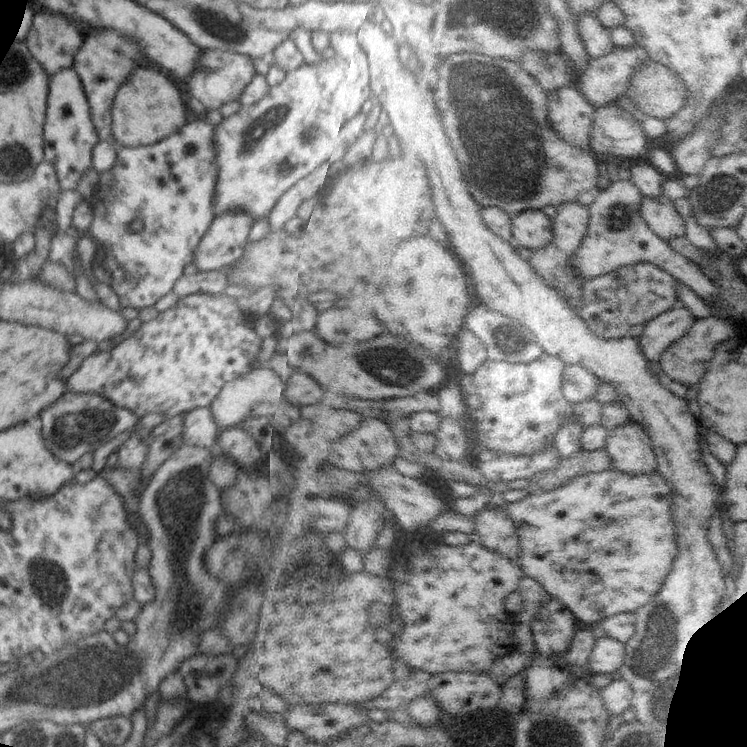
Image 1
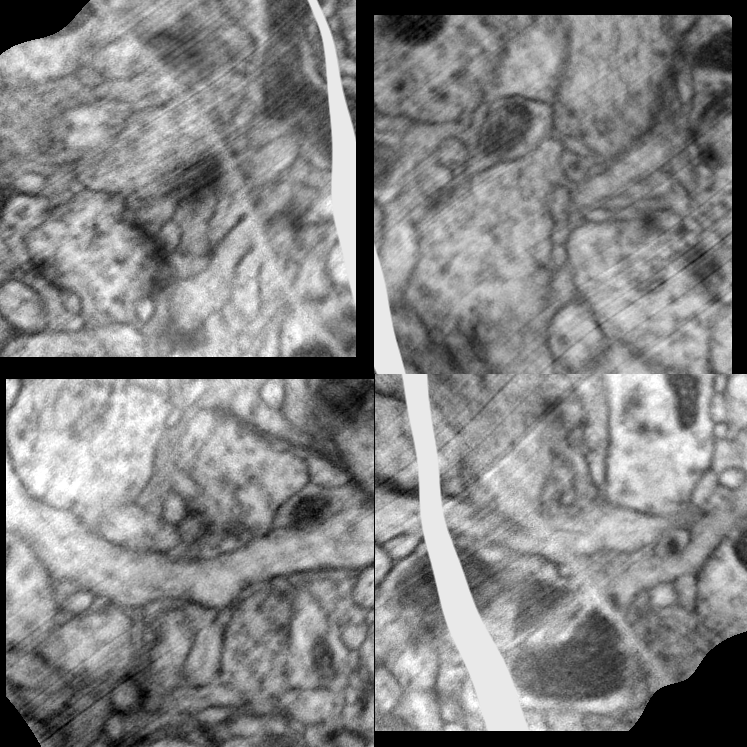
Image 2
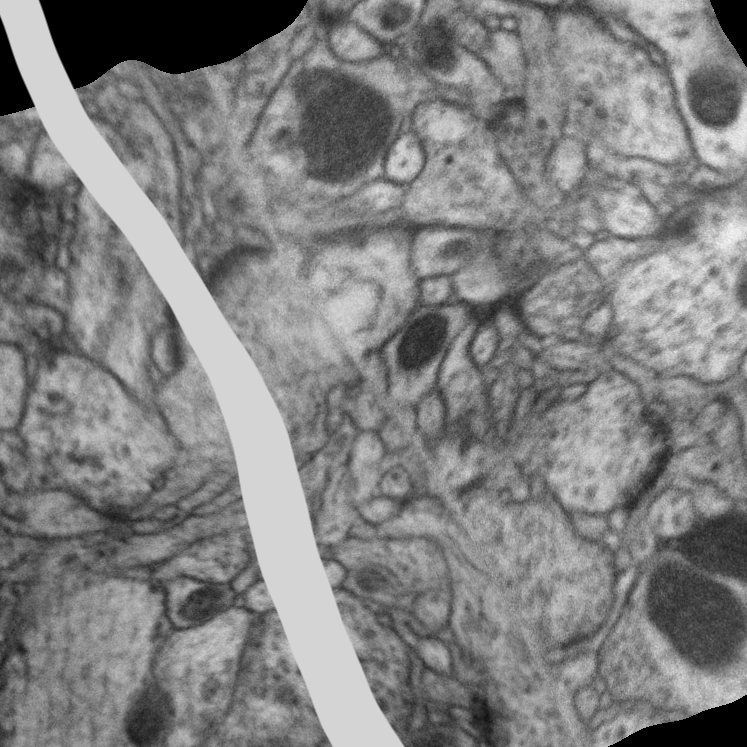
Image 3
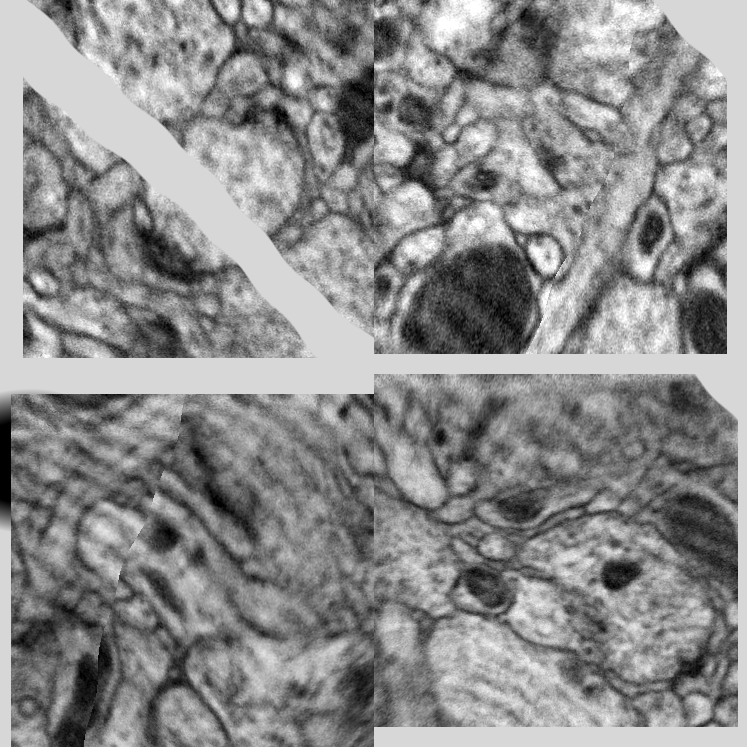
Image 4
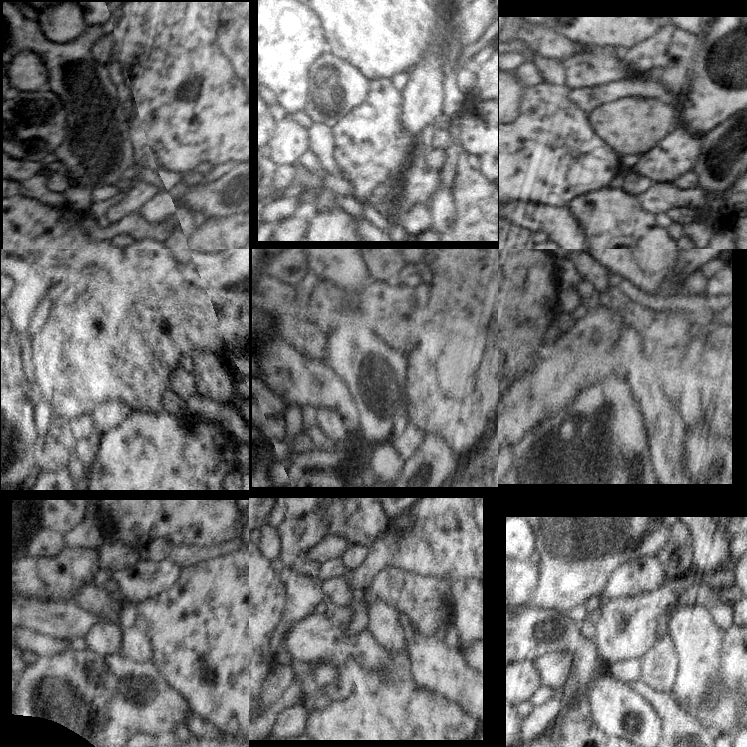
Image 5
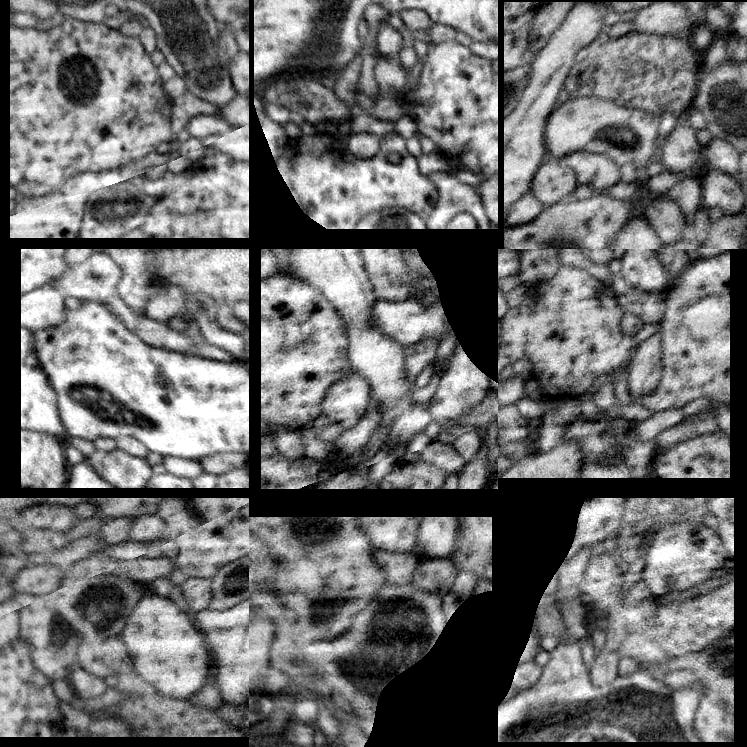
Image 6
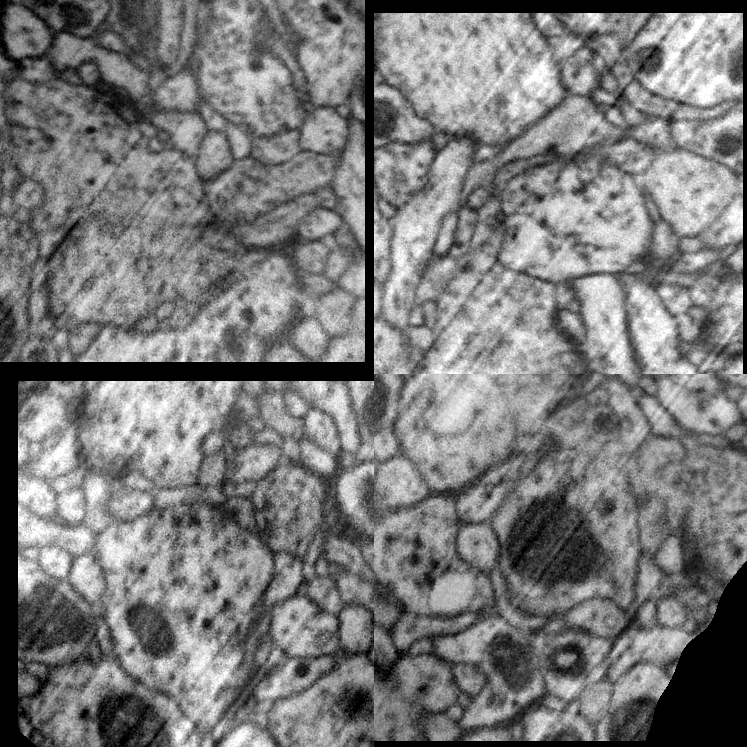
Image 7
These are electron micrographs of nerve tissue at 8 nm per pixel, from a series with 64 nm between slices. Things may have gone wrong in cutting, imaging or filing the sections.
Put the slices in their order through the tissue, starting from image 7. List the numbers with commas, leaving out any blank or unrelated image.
7, 3, 5, 4, 1, 2, 6

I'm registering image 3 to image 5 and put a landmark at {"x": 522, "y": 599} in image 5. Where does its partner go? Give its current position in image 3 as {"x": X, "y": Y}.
{"x": 440, "y": 103}

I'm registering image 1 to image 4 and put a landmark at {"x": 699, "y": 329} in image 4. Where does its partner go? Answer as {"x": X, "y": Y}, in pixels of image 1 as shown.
{"x": 403, "y": 354}

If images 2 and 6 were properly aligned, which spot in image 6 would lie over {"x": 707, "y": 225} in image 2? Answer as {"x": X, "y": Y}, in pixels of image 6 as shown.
{"x": 409, "y": 161}

